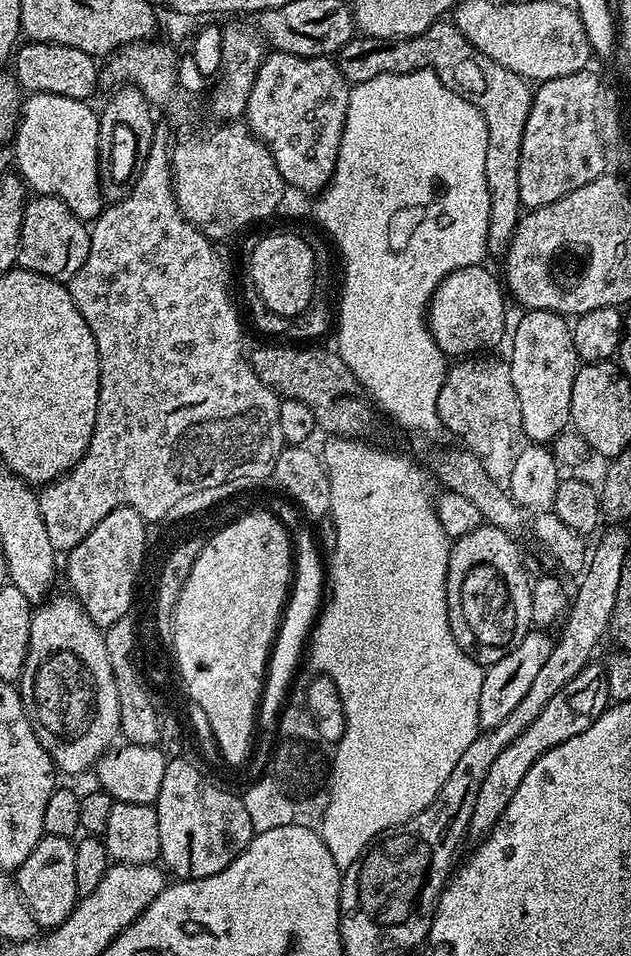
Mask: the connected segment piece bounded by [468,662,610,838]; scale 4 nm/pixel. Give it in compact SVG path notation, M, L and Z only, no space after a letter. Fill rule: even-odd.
M590 662L550 697L542 714L538 714L538 718L534 718L534 722L530 722L530 726L526 726L526 730L522 730L522 734L518 734L518 738L514 738L514 742L510 742L510 746L506 746L502 754L494 758L494 763L478 790L478 799L474 802L474 814L468 823L468 832L476 835L476 838L489 835L495 829L492 827L495 824L497 827L503 821L506 806L510 806L510 798L514 798L522 778L526 778L526 770L530 770L530 766L534 766L534 762L539 756L546 754L546 750L566 742L566 738L574 738L574 734L582 734L586 726L590 726L597 716L603 714L609 703L608 683L601 665Z

